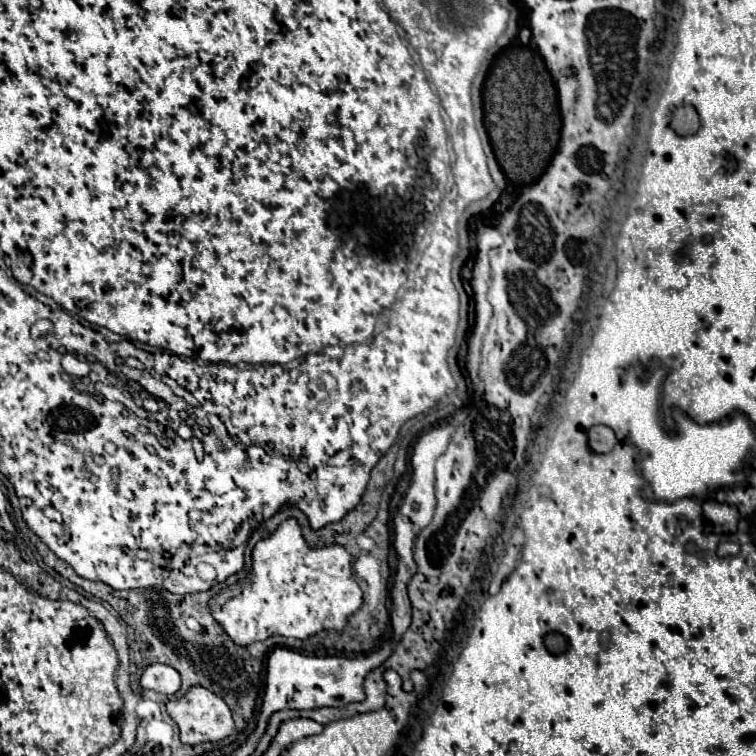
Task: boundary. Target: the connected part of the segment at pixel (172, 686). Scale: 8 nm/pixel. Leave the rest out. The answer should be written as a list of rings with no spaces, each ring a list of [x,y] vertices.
[[[157,663],[157,665],[149,665],[145,669],[145,673],[141,675],[141,687],[153,689],[163,695],[173,695],[181,687],[181,677],[173,667]]]

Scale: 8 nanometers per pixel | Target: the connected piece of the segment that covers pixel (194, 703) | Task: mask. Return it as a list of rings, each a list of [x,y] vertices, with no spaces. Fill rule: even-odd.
[[[193,687],[187,691],[183,699],[167,701],[167,713],[177,723],[181,733],[181,743],[185,745],[199,745],[199,743],[215,743],[231,735],[233,731],[233,719],[231,711],[225,705],[225,701],[211,691],[205,691],[203,687]]]

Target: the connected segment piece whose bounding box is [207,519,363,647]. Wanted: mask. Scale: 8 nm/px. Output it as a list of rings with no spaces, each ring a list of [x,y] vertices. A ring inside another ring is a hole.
[[[297,519],[283,521],[275,529],[275,533],[257,541],[251,557],[253,557],[251,573],[237,585],[235,595],[227,597],[225,591],[219,591],[207,601],[207,607],[209,607],[211,615],[215,617],[215,621],[221,625],[225,635],[239,647],[249,647],[257,641],[265,641],[275,635],[307,639],[321,631],[339,631],[341,633],[347,627],[349,617],[363,603],[363,591],[357,585],[357,581],[353,579],[351,553],[343,545],[309,547]]]

